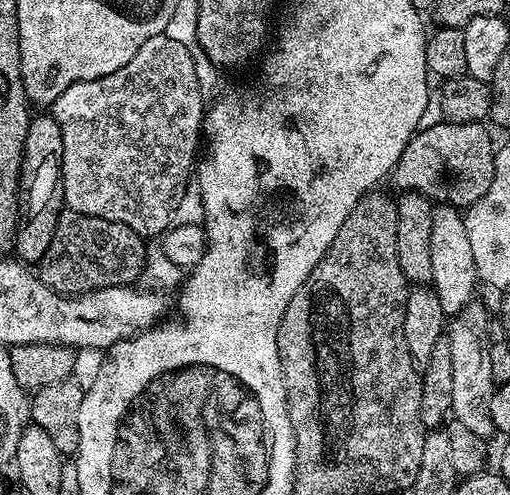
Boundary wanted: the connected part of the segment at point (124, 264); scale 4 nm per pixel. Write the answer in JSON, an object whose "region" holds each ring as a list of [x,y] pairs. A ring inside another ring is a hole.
{"region":[[[65,208],[59,216],[59,224],[55,224],[51,245],[41,257],[39,277],[56,294],[66,296],[86,294],[112,286],[133,286],[143,272],[147,249],[145,242],[146,239],[127,228],[127,224]]]}

